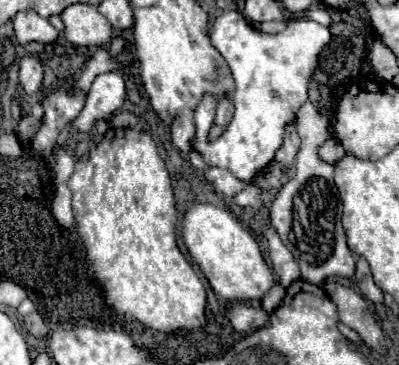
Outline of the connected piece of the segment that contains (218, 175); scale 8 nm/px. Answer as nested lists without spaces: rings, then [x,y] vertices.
[[[210,167],[206,171],[206,181],[216,189],[222,191],[226,197],[234,197],[236,193],[244,191],[250,183],[248,181],[240,181],[238,177],[234,177],[228,169],[220,169],[220,167]]]

